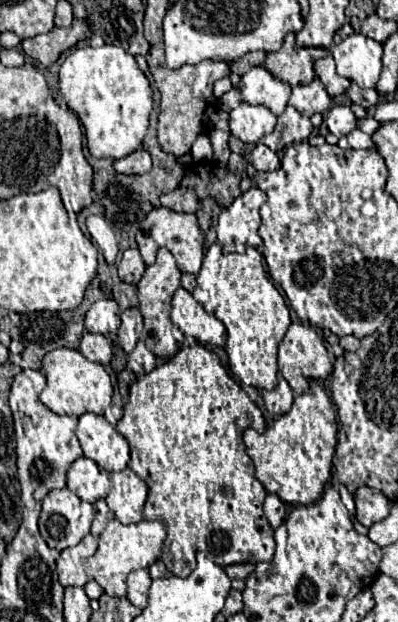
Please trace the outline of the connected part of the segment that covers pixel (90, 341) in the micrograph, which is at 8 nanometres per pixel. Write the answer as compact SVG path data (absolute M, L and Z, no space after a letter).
M84 333L82 343L80 343L80 353L88 361L96 361L102 365L110 365L112 359L112 345L104 335L94 335L94 333Z

